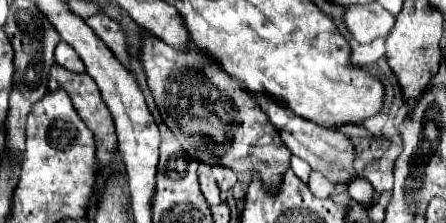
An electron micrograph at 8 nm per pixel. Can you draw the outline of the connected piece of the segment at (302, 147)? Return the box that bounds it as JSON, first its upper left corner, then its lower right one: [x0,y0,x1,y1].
[251,93,357,185]

